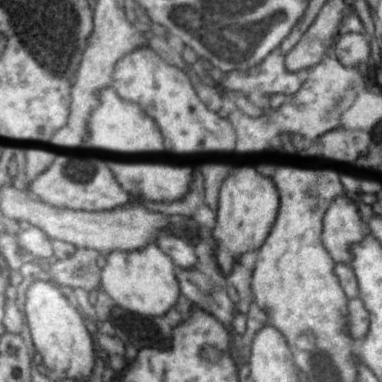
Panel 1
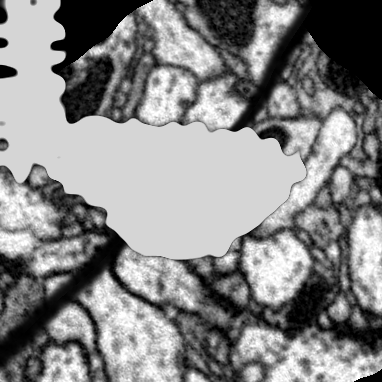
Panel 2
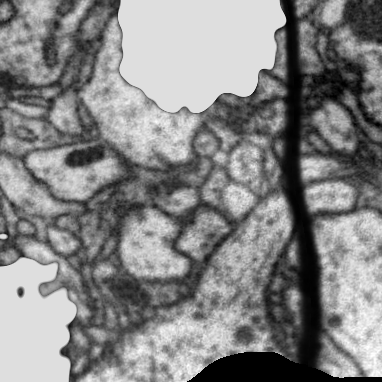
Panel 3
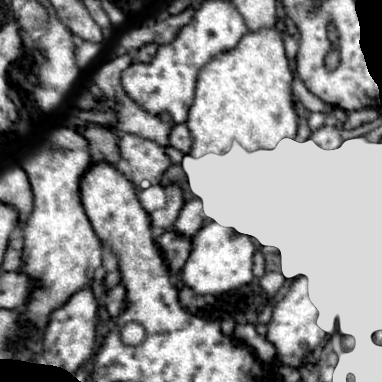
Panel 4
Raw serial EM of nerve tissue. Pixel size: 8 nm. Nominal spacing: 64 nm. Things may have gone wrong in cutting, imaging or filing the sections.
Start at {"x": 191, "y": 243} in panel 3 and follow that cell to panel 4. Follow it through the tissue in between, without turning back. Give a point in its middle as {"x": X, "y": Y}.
{"x": 175, "y": 248}

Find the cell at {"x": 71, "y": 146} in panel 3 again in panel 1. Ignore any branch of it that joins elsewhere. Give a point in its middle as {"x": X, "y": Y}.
{"x": 77, "y": 180}

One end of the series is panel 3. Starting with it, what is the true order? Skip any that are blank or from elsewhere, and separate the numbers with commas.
3, 4, 2, 1

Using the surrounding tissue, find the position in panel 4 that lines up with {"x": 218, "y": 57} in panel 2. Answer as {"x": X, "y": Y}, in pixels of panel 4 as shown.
{"x": 277, "y": 23}

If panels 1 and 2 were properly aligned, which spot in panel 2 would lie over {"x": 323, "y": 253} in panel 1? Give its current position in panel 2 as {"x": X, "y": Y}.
{"x": 100, "y": 342}

